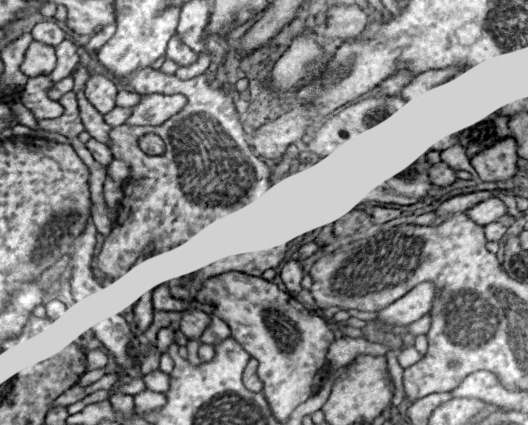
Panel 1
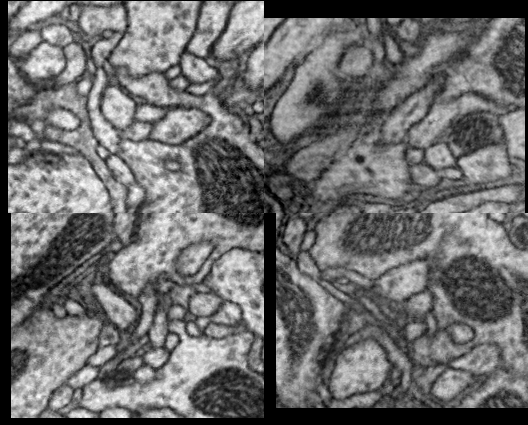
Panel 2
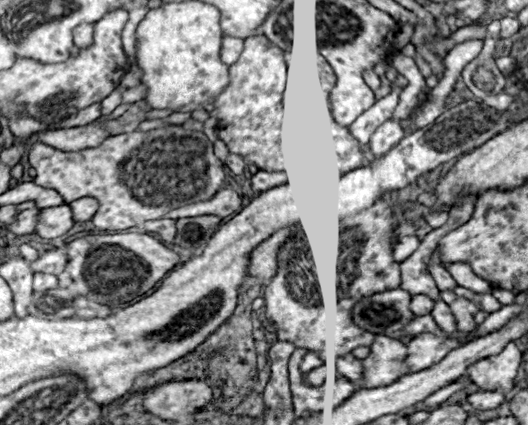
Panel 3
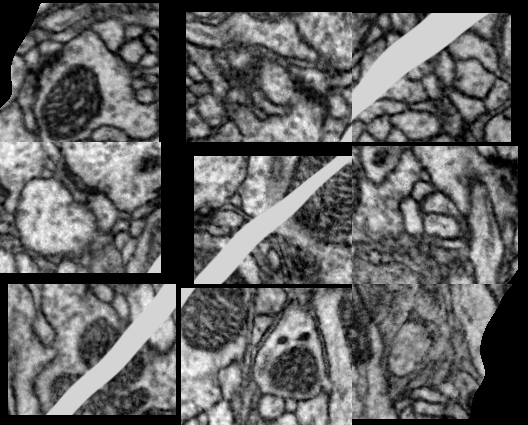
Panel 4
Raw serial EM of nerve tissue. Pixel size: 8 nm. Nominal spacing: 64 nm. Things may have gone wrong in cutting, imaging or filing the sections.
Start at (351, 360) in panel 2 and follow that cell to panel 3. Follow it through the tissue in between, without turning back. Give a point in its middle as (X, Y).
(180, 47)

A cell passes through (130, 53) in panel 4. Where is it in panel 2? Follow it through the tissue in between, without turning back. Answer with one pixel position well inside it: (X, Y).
(156, 358)

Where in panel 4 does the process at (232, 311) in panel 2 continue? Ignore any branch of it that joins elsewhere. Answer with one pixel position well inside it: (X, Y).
(196, 128)

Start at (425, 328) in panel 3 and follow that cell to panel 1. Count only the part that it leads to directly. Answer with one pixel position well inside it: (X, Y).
(127, 99)

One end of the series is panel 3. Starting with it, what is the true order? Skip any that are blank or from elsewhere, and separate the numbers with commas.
3, 4, 1, 2

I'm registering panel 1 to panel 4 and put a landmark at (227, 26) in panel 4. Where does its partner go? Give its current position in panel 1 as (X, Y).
(102, 334)

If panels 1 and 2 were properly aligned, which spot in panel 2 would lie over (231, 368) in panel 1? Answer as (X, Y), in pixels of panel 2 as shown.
(234, 345)

